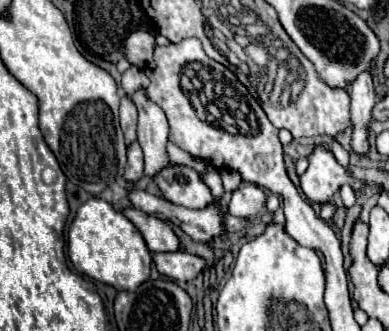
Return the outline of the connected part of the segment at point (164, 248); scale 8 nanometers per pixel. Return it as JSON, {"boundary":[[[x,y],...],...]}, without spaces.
{"boundary":[[[125,208],[121,210],[143,234],[147,246],[151,252],[175,252],[179,250],[179,240],[175,236],[175,232],[171,230],[171,226],[155,216],[145,214],[143,210],[137,208]]]}

